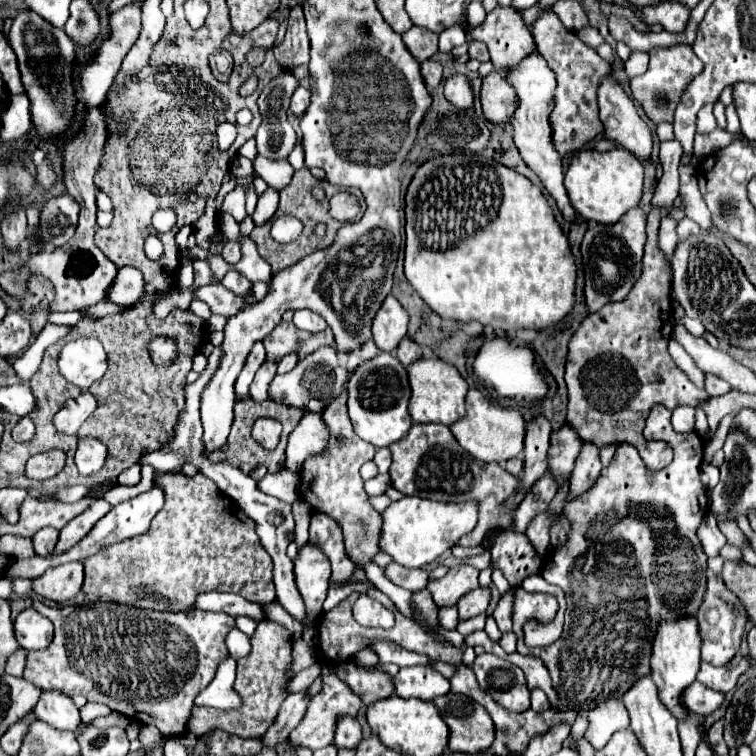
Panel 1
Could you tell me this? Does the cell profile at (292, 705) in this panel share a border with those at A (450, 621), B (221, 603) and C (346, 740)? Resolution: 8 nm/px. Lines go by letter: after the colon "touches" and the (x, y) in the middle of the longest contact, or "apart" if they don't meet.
A: apart
B: apart
C: apart

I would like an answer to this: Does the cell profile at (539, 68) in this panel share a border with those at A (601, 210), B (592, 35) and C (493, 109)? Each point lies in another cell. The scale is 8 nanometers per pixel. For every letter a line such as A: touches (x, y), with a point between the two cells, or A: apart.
A: touches (567, 193)
B: apart
C: touches (514, 93)

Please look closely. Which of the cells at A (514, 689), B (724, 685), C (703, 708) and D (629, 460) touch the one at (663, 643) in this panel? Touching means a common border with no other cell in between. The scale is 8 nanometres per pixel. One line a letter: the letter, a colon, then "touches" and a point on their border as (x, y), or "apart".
A: apart
B: touches (698, 671)
C: touches (681, 697)
D: touches (656, 634)

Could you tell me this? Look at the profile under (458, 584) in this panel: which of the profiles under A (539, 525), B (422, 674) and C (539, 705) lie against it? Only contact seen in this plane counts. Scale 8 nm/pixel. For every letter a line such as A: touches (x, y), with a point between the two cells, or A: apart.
A: apart
B: apart
C: apart

